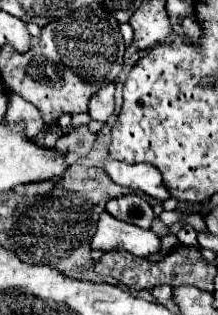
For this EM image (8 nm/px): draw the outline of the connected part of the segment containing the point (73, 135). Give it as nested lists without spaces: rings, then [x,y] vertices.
[[[78,126],[78,128],[74,128],[72,132],[70,132],[70,136],[68,134],[64,134],[58,142],[56,142],[56,150],[64,150],[64,152],[76,152],[76,150],[80,150],[80,146],[84,146],[84,152],[90,152],[92,150],[92,146],[94,146],[94,142],[96,142],[96,134],[94,132],[90,132],[90,128],[88,126]]]

